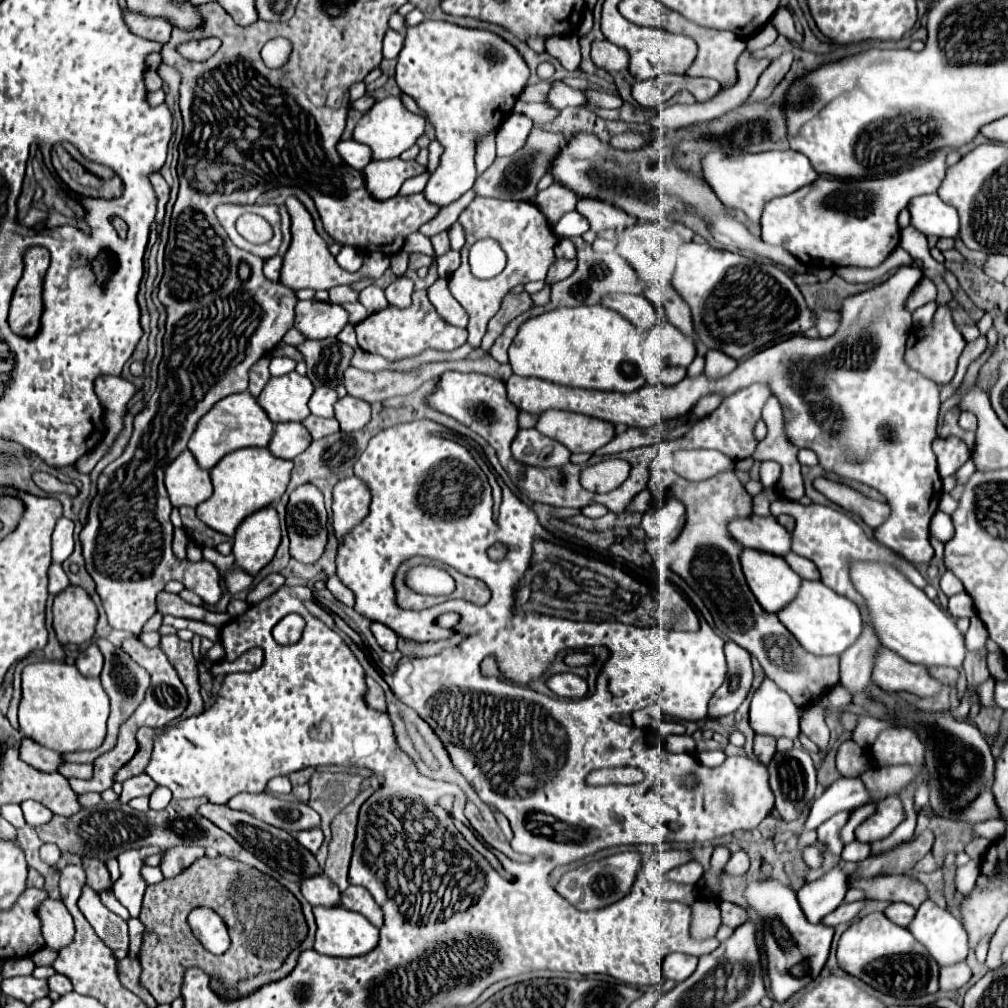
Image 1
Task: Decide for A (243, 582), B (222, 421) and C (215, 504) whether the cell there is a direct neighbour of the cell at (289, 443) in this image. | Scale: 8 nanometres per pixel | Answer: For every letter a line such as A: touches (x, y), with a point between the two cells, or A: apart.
A: apart
B: touches (272, 435)
C: touches (278, 457)

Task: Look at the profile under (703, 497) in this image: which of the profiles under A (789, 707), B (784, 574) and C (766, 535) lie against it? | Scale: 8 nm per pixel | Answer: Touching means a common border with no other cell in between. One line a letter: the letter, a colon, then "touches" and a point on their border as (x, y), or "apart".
A: touches (784, 691)
B: touches (750, 588)
C: touches (733, 535)

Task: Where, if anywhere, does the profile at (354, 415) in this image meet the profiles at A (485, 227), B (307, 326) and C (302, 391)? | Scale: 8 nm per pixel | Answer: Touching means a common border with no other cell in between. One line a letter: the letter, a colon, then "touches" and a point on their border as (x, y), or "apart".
A: apart
B: apart
C: apart

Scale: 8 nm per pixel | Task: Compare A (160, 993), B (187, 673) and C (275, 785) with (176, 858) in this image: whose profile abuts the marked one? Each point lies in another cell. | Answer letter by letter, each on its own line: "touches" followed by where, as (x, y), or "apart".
A: touches (186, 868)
B: apart
C: apart

